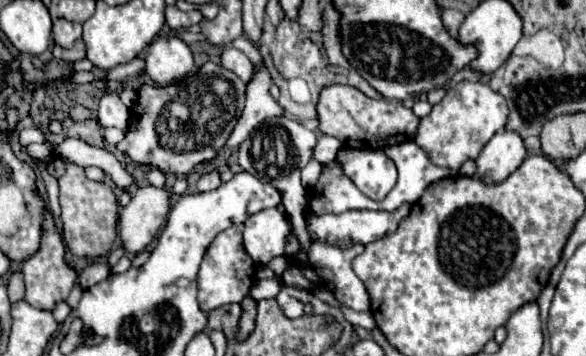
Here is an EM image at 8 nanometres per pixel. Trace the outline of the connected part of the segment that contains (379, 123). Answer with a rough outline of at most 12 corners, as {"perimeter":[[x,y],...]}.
{"perimeter":[[326,85],[318,127],[342,147],[412,141],[418,117],[396,99]]}

